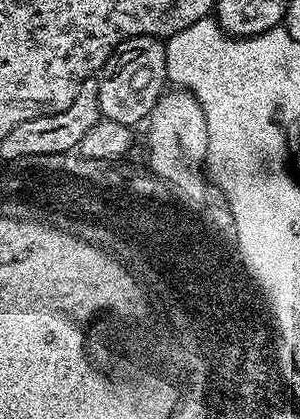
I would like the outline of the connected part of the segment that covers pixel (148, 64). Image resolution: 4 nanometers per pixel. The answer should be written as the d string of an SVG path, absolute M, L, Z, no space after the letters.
M140 35L123 41L99 72L99 109L102 119L110 119L129 128L144 124L167 87L165 43L156 35Z

